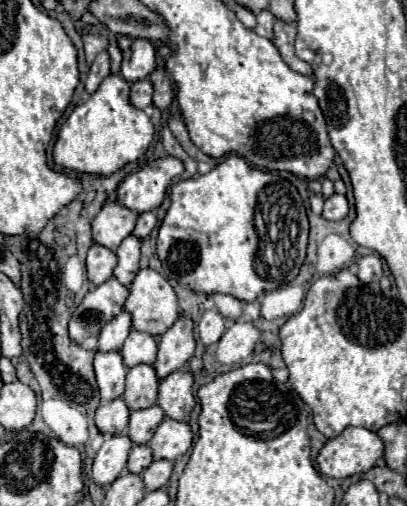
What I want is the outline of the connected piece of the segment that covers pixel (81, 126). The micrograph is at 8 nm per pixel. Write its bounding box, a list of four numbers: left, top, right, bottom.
[52,76,154,176]

